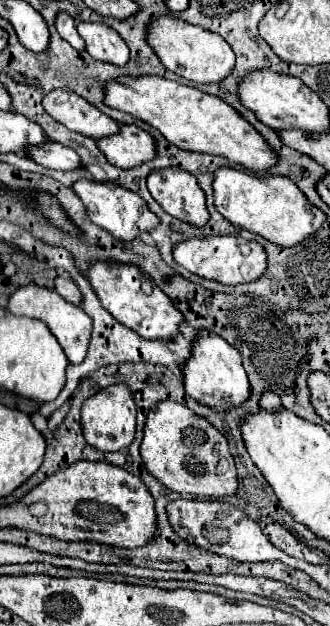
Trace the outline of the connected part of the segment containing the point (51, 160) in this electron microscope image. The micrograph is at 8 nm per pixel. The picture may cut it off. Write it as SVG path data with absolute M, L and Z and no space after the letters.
M47 142L47 144L37 144L29 148L31 158L45 166L45 168L55 168L55 170L79 170L81 158L73 148L67 148L59 142Z

